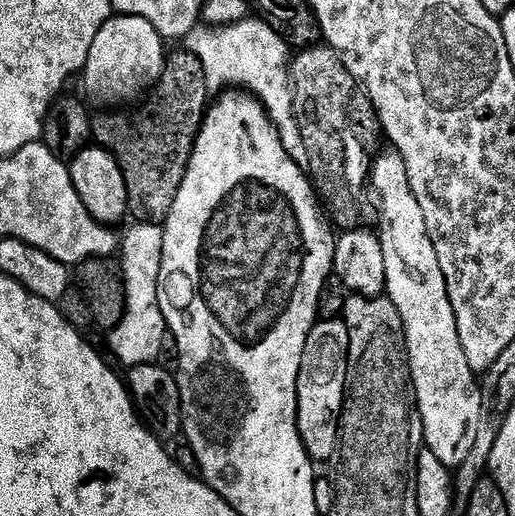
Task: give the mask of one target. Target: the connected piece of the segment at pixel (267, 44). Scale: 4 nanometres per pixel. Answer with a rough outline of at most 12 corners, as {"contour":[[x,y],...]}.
{"contour":[[262,20],[198,26],[218,89],[253,93],[288,158],[309,169],[290,86],[292,48]]}

